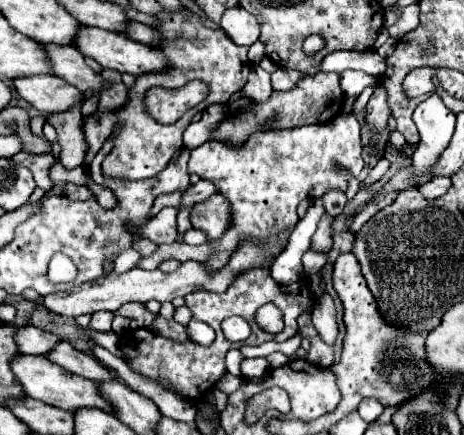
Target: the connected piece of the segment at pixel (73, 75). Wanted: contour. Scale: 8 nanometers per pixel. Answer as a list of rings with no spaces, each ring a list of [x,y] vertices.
[[[49,44],[45,48],[47,48],[49,62],[53,66],[55,76],[61,76],[63,80],[73,84],[81,92],[87,92],[87,90],[101,92],[103,86],[109,86],[109,82],[101,76],[101,70],[99,72],[91,70],[85,64],[83,54],[77,48],[73,48],[73,46],[57,46],[57,44]]]

